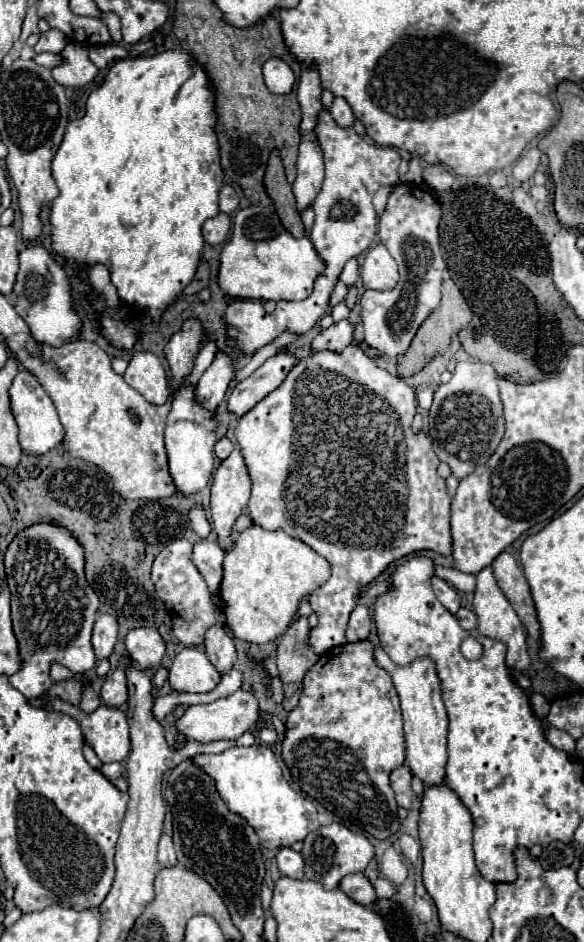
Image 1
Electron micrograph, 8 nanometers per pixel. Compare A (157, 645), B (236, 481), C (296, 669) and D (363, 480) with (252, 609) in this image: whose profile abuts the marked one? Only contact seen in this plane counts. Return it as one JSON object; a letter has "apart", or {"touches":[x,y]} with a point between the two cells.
{"A":"apart","B":{"touches":[232,544]},"C":{"touches":[284,631]},"D":{"touches":[308,546]}}

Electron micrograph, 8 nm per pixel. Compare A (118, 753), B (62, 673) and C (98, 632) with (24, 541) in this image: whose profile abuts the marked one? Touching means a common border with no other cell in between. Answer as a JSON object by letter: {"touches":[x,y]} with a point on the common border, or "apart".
{"A":{"touches":[36,697]},"B":{"touches":[61,665]},"C":{"touches":[90,639]}}

